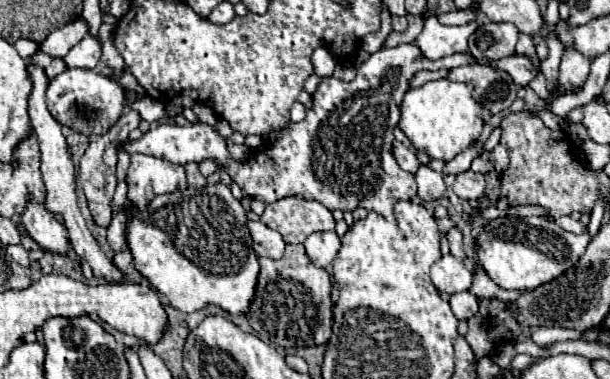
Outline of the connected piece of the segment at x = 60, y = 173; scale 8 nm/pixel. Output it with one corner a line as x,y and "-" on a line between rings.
28,62
28,74
30,74
30,80
32,80
32,92
30,92
30,98
28,98
28,114
30,114
30,120
32,120
32,128
34,128
36,136
38,136
38,144
40,144
40,152
42,152
40,170
42,170
42,180
44,180
46,190
48,190
44,206
52,214
60,214
64,218
64,224
66,224
66,228
70,232
70,244
72,244
74,252
92,266
94,276
102,276
102,278
106,278
110,282
120,282
122,280
120,270
112,264
112,260
108,260
104,256
104,252
100,250
98,242
90,234
88,226
86,226
86,222
82,218
82,212
78,208
76,188
74,188
76,172
74,172
74,164
72,164
72,158
70,158
70,152
68,152
66,138
62,136
62,124
46,108
46,88
48,88
50,80
48,80
44,68
40,68
38,64
32,64
32,62

